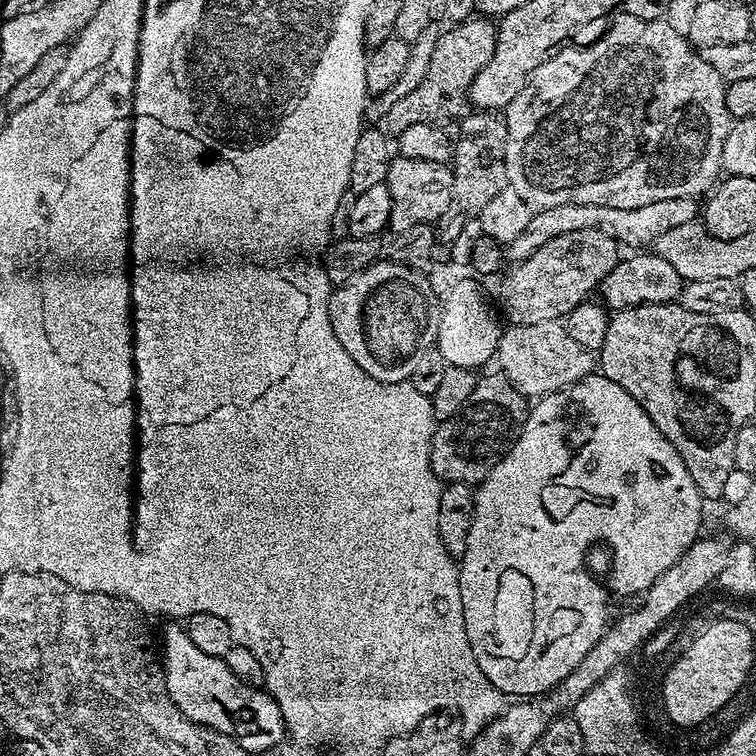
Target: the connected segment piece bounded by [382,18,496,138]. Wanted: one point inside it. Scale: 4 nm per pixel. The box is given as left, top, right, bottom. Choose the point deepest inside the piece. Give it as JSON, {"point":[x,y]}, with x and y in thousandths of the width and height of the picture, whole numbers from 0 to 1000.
{"point":[608,70]}

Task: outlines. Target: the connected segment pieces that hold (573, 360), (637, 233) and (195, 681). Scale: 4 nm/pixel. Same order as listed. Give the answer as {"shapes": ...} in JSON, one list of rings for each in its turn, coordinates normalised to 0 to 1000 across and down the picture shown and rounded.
{"shapes":[[[[741,423],[668,433],[661,440],[655,475],[661,476],[660,491],[694,526],[726,524],[729,519],[751,513],[786,487],[784,467],[765,458],[765,452],[749,442]]],[[[917,261],[884,262],[881,267],[860,267],[860,272],[844,272],[839,278],[817,278],[807,272],[733,272],[728,278],[705,279],[701,294],[696,294],[696,304],[680,315],[680,320],[669,324],[669,339],[673,345],[687,347],[701,341],[712,325],[722,325],[728,315],[738,315],[743,310],[769,307],[770,304],[792,304],[800,307],[811,317],[825,323],[847,323],[841,325],[862,325],[876,310],[892,304],[894,299],[917,295],[923,286],[923,270]]],[[[228,823],[217,836],[217,862],[214,857],[214,882],[217,885],[217,901],[222,921],[229,934],[243,946],[253,958],[263,958],[272,963],[280,963],[296,974],[304,974],[321,987],[324,996],[354,995],[365,989],[370,983],[374,985],[378,979],[378,959],[376,946],[368,934],[368,929],[349,910],[337,910],[315,897],[304,888],[304,881],[288,868],[267,865],[257,849],[243,836],[237,824]]]]}

